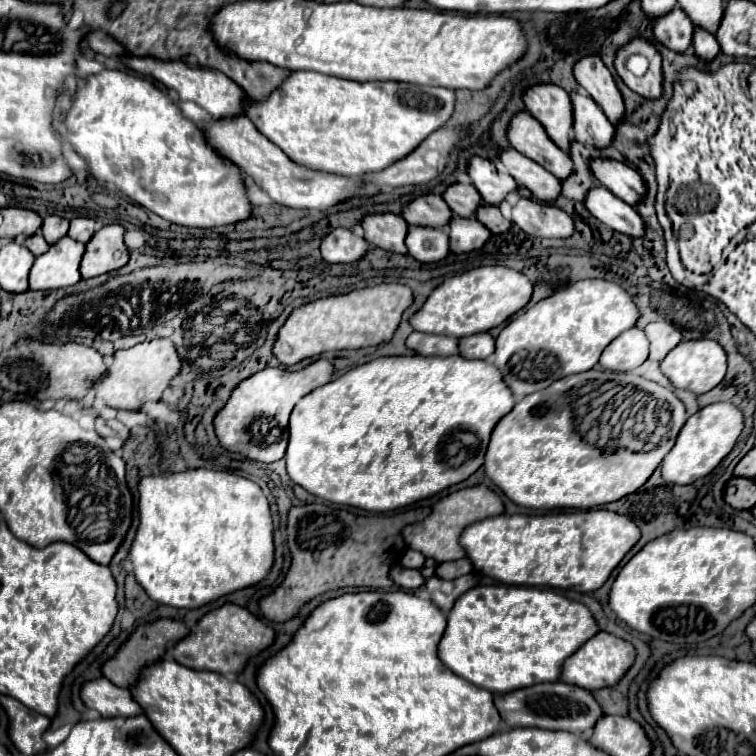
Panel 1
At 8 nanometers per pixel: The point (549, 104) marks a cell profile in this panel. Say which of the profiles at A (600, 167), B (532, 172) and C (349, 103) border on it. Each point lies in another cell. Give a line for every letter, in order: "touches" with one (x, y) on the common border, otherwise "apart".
A: apart
B: apart
C: apart

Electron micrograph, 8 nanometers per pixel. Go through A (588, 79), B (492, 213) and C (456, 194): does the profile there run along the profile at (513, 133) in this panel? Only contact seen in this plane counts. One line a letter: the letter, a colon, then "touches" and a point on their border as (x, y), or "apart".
A: apart
B: apart
C: apart

